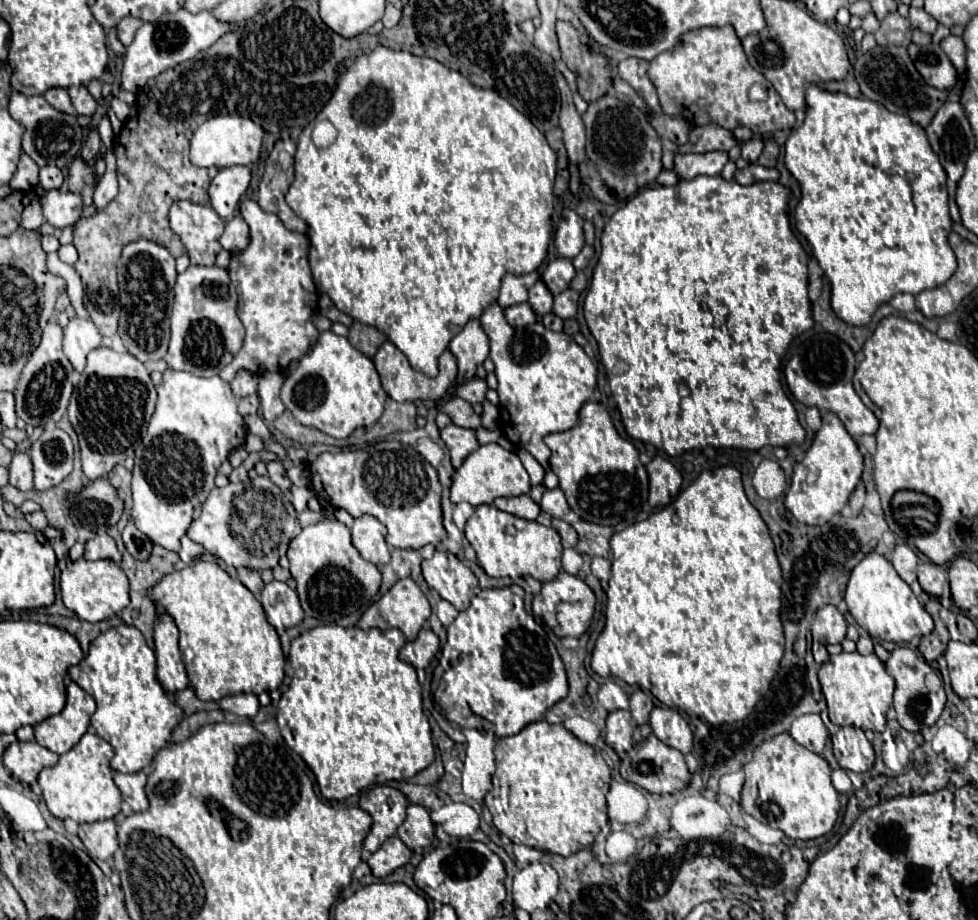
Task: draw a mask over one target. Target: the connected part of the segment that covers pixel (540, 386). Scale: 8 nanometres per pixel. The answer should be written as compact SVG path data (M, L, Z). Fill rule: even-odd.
M499 303L489 305L479 321L489 337L489 357L495 363L499 381L499 429L515 447L529 451L545 467L543 489L557 489L557 477L549 469L551 451L543 437L567 431L577 423L581 405L591 397L597 385L597 367L567 333L545 329L541 321L525 329L513 329L505 321Z

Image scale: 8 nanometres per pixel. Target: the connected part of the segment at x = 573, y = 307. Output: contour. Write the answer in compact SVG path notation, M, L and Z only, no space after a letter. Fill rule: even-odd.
M567 289L563 293L559 293L553 301L553 313L561 319L569 319L575 317L577 313L577 301L579 301L579 293L573 289Z

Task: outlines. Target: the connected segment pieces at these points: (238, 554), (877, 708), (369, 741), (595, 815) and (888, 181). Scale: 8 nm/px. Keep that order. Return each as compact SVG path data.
M257 477L215 487L203 501L201 515L187 529L187 537L227 565L263 571L277 567L279 557L287 553L289 541L299 531L301 525L287 495L269 477Z
M855 651L855 653L831 655L831 659L823 663L819 669L819 683L827 699L831 723L853 725L871 731L885 729L885 713L893 701L895 681L885 671L885 665L879 661L875 653L861 655Z
M323 625L291 641L286 663L293 667L293 681L276 707L276 722L288 747L305 759L315 773L321 795L329 801L347 799L371 785L407 781L427 769L435 759L431 727L423 715L421 685L413 665L399 659L405 637L399 629L359 629Z
M535 721L517 735L501 737L495 747L495 765L497 771L493 775L493 789L485 795L485 807L493 817L493 825L513 843L569 857L591 845L608 822L606 795L611 775L603 753L601 749L579 741L563 727L563 723L551 725L547 721Z
M809 85L803 125L785 143L785 167L801 187L795 225L809 239L813 255L831 285L831 307L849 325L867 325L875 309L897 293L921 293L943 285L957 269L947 243L951 217L947 205L947 175L933 153L925 131L905 115L895 115L865 97L829 93Z

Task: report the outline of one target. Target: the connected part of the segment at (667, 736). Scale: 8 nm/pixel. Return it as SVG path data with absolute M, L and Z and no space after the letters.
M655 707L651 711L649 725L653 727L657 739L661 739L665 745L675 747L681 753L689 753L693 749L693 731L677 709Z

